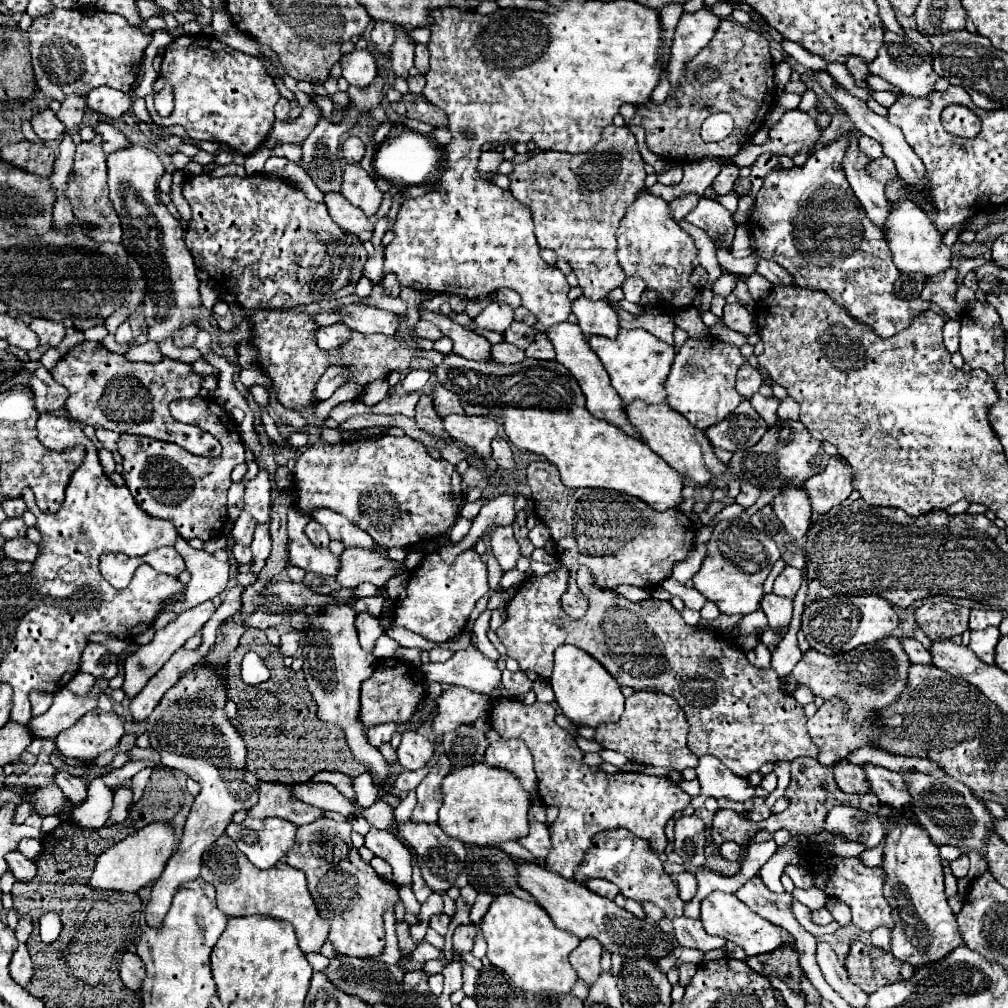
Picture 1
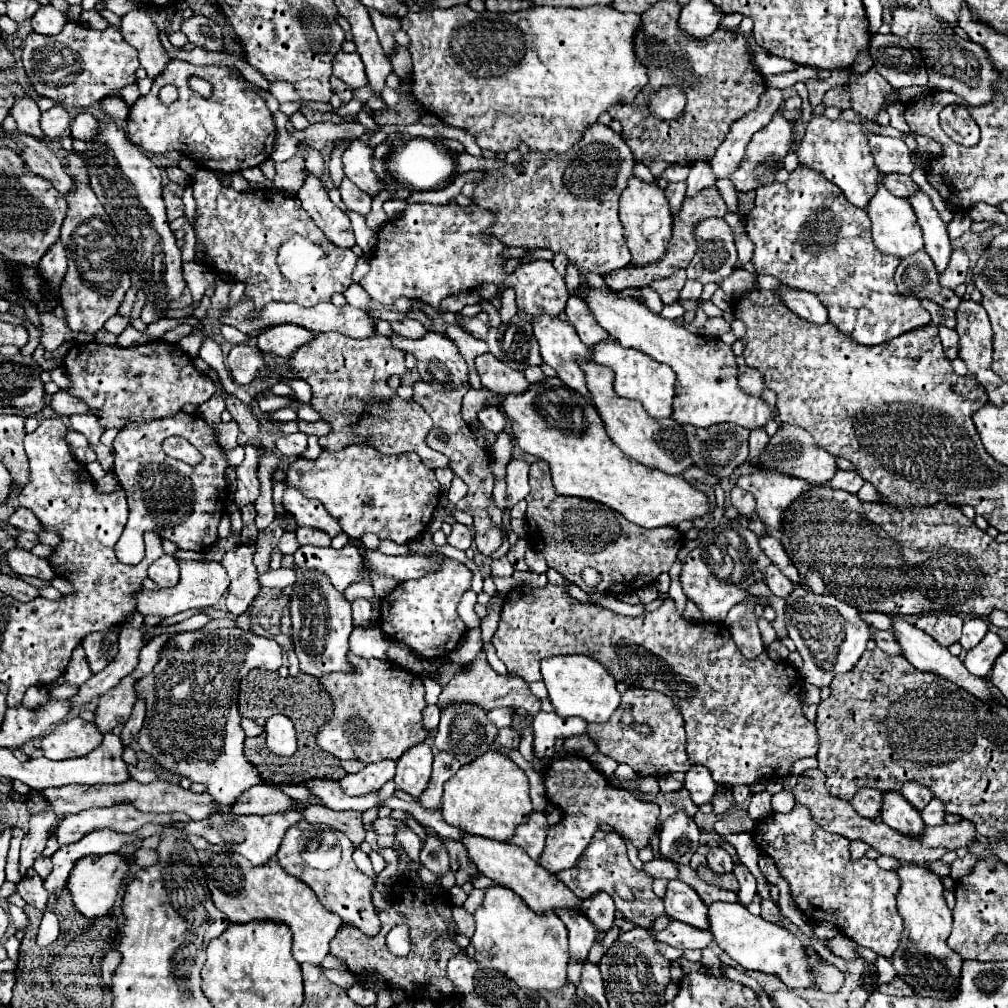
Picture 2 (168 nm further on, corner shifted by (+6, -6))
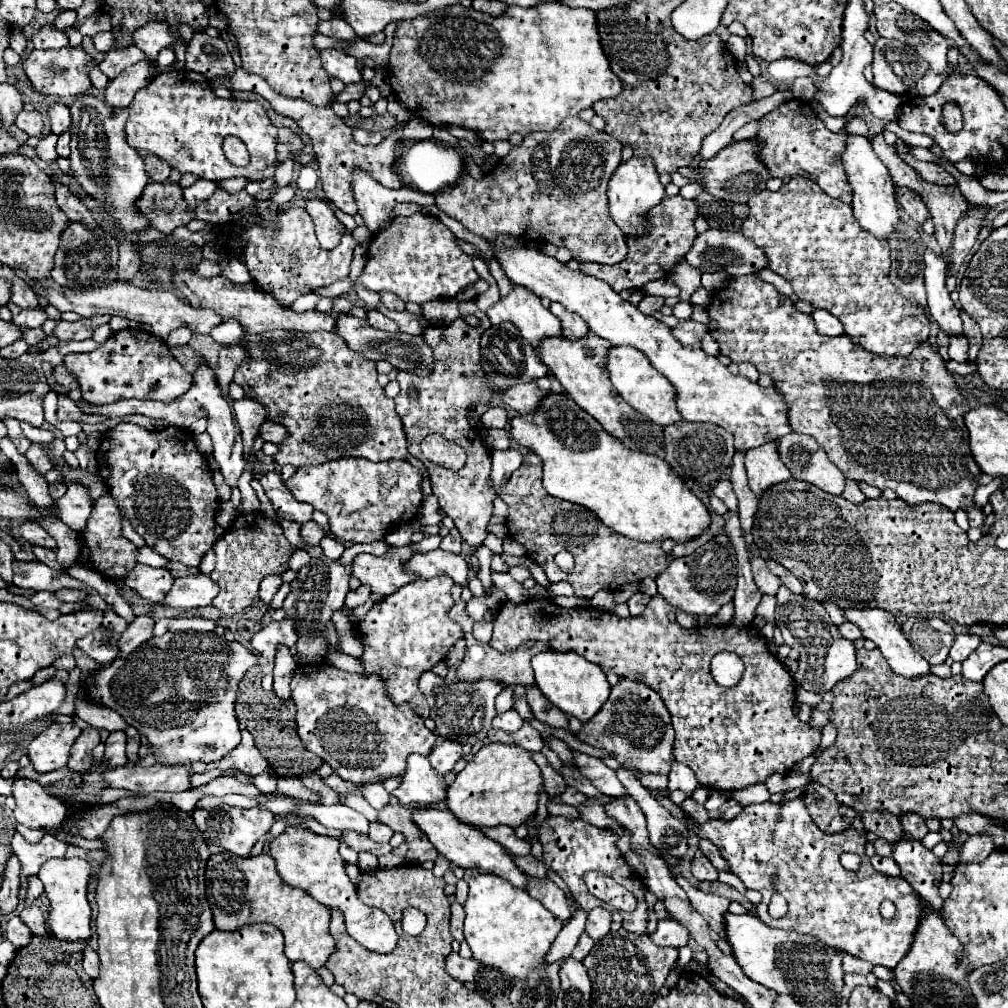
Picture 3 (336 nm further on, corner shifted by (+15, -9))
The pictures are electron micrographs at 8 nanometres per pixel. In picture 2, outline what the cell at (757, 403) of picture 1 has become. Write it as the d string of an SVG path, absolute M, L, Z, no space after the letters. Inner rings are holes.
M752 430L750 432L750 456L748 456L748 462L752 466L758 466L758 460L760 460L760 454L766 450L766 444L768 444L768 434L766 430Z

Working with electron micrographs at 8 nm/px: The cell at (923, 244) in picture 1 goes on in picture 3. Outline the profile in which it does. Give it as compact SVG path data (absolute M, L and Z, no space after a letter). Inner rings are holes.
M849 135L847 137L847 149L843 153L843 165L849 177L849 183L853 187L853 213L857 223L869 231L873 237L889 241L893 233L897 233L897 225L901 223L901 211L895 201L895 185L891 181L891 175L887 167L881 163L881 159L873 153L871 141L867 137Z

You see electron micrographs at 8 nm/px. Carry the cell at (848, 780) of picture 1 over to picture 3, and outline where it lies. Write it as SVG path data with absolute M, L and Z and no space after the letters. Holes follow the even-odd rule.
M865 811L861 813L863 827L871 833L875 833L881 839L887 839L889 843L895 843L901 837L901 823L899 817L893 817L893 813L879 813L879 811Z

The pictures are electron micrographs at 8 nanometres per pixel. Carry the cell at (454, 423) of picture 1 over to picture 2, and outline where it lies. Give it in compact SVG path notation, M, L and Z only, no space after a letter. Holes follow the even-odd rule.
M492 406L492 408L484 408L484 410L480 412L480 424L482 424L486 430L498 434L498 432L502 432L504 426L506 426L506 416L504 416L504 412L502 412L500 408L494 408L494 406Z

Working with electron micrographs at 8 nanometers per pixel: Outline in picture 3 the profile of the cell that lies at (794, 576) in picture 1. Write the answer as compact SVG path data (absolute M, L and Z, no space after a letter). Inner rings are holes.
M755 557L755 559L751 561L751 569L753 569L753 577L755 577L755 583L757 583L757 587L761 589L761 593L775 595L777 589L781 587L781 579L775 577L775 575L769 571L765 559L763 559L763 557Z

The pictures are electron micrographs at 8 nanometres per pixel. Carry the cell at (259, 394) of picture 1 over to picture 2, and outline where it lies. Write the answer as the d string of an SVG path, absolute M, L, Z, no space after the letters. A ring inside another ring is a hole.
M254 340L248 346L244 346L244 344L234 346L226 360L228 360L230 374L232 374L234 382L238 382L238 384L252 382L258 376L260 368L264 368L262 354L258 352L258 346Z

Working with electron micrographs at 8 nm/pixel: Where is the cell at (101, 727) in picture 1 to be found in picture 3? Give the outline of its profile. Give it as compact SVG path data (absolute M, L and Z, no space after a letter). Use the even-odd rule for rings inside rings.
M51 723L27 745L27 755L35 771L47 773L65 767L71 747L79 735L81 727L75 723Z

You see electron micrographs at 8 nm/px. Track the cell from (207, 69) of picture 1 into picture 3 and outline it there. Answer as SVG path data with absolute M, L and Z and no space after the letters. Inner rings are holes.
M181 71L159 73L145 89L137 91L129 105L129 119L125 125L129 145L137 151L157 155L173 169L193 173L199 179L211 179L215 183L229 177L249 177L251 181L263 179L261 171L277 159L277 127L271 125L261 103L221 99L207 83L201 87L201 81L191 77L195 75L185 75ZM227 135L239 137L247 145L247 167L235 167L227 161L223 153L223 141Z

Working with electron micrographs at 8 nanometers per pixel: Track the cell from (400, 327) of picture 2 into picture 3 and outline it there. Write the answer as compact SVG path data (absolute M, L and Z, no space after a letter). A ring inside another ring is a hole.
M375 309L367 311L367 323L371 327L375 327L375 329L383 329L383 331L389 331L389 333L397 333L399 331L399 327L397 327L395 321L391 321L389 317L385 317L383 313L379 313Z

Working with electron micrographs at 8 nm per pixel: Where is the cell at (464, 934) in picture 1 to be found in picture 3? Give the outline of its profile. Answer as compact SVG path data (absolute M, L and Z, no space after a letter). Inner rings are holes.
M453 903L451 905L451 933L457 941L463 941L463 919L465 919L463 907L459 903Z

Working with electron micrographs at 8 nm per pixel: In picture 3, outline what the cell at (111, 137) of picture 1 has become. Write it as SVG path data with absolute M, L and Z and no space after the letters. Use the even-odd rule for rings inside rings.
M53 103L49 107L49 121L51 121L51 131L55 135L63 135L65 131L69 131L69 125L71 125L69 107L63 103Z

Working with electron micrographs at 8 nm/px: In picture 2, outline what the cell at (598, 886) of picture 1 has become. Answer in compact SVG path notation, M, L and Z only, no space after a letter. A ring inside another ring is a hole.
M596 894L594 898L584 902L584 914L590 918L590 922L594 922L598 932L606 932L608 928L614 926L614 900L610 894Z

